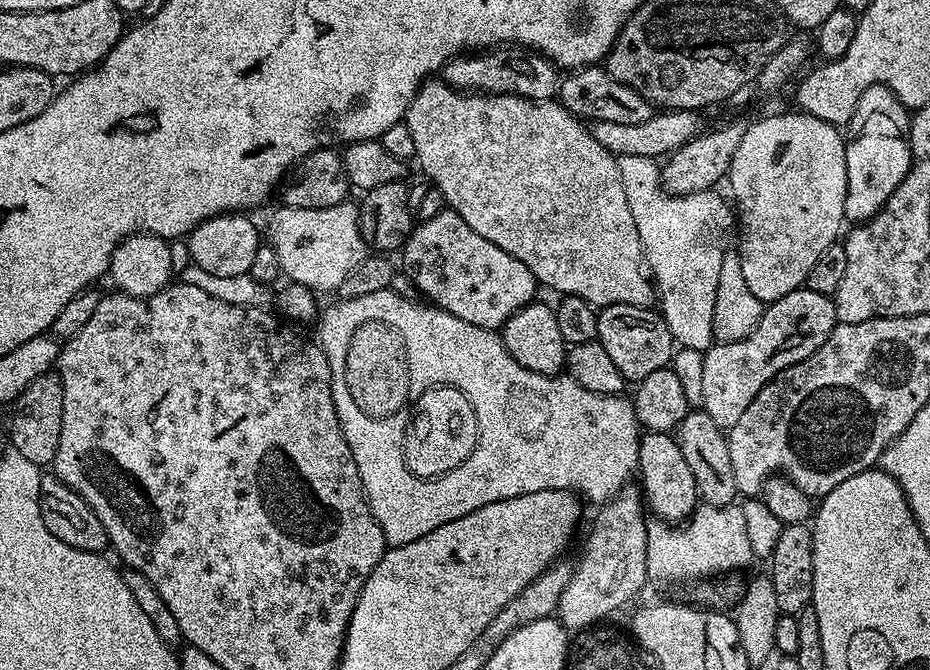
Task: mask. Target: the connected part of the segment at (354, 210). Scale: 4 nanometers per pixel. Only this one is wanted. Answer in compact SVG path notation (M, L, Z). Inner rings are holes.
M345 202L325 208L277 207L266 228L266 240L278 256L281 273L293 284L306 286L312 292L335 293L343 280L362 262L366 245L360 229L360 209L355 203Z

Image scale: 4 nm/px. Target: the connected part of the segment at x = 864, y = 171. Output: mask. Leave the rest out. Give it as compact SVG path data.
M870 86L858 98L854 114L846 125L846 202L844 219L863 222L876 212L898 190L902 178L912 165L912 151L908 141L909 109L886 86Z

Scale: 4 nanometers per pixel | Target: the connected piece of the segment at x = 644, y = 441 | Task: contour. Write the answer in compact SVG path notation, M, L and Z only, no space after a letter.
M644 432L638 450L638 484L647 507L665 522L683 522L696 511L698 497L694 473L682 455L679 439L667 432Z

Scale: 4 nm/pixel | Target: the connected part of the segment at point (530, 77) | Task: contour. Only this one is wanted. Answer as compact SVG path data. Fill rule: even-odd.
M497 46L487 50L476 50L471 54L457 54L444 63L442 79L451 88L465 92L478 92L490 96L521 96L527 100L550 100L560 91L561 69L540 53L523 46Z

